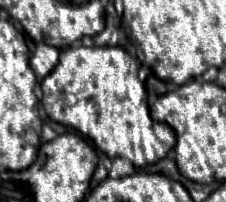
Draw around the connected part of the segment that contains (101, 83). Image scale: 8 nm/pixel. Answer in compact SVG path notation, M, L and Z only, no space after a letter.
M73 45L61 51L59 65L55 67L55 71L51 71L51 77L45 77L43 83L40 83L43 89L41 103L53 121L77 129L79 133L89 137L107 157L125 157L135 167L145 167L166 157L171 149L167 149L165 143L161 143L153 131L153 125L160 122L153 121L150 116L145 83L139 81L137 71L139 71L139 61L131 57L123 47Z

